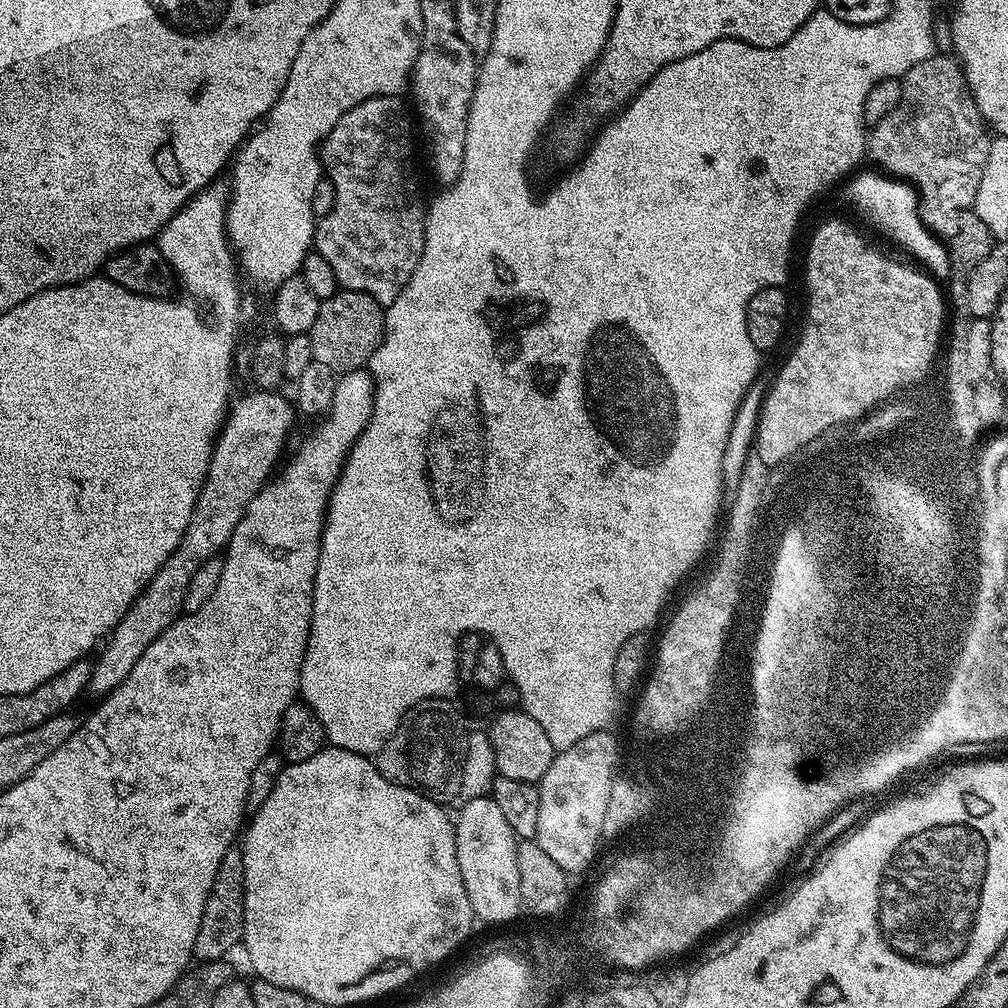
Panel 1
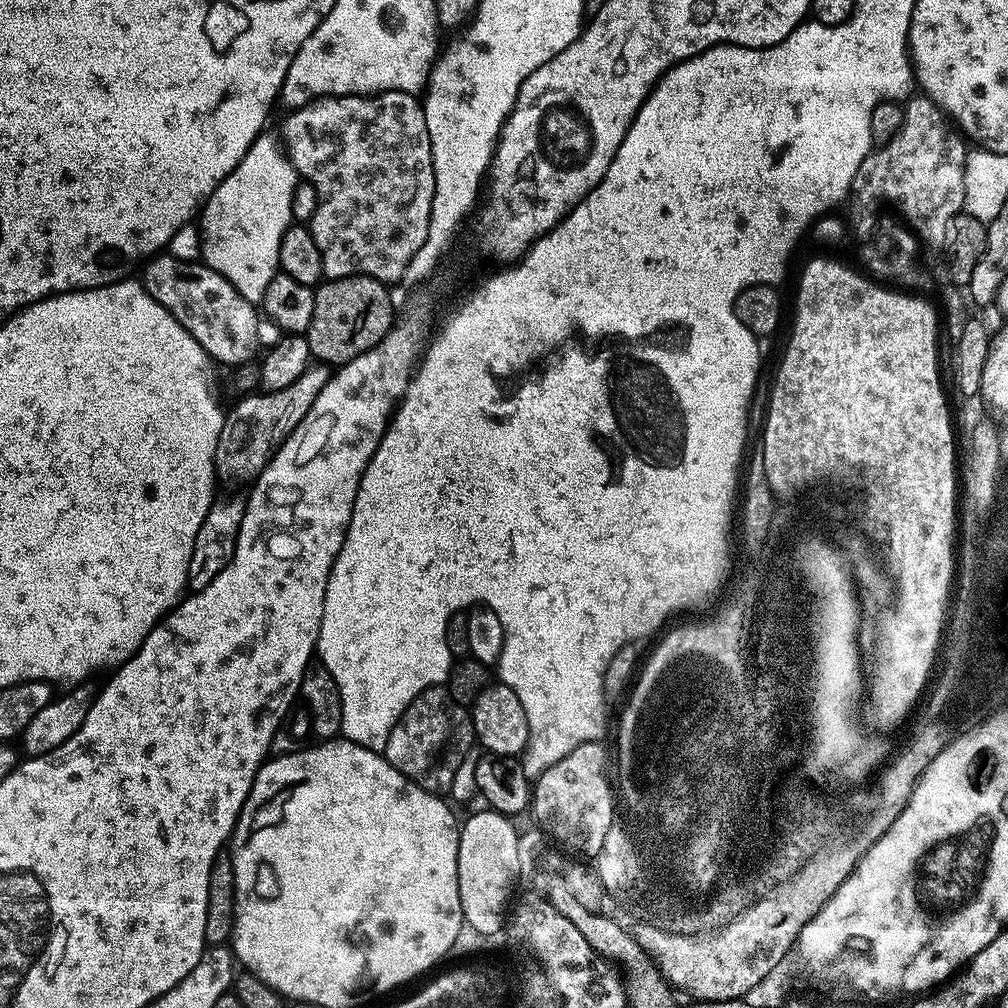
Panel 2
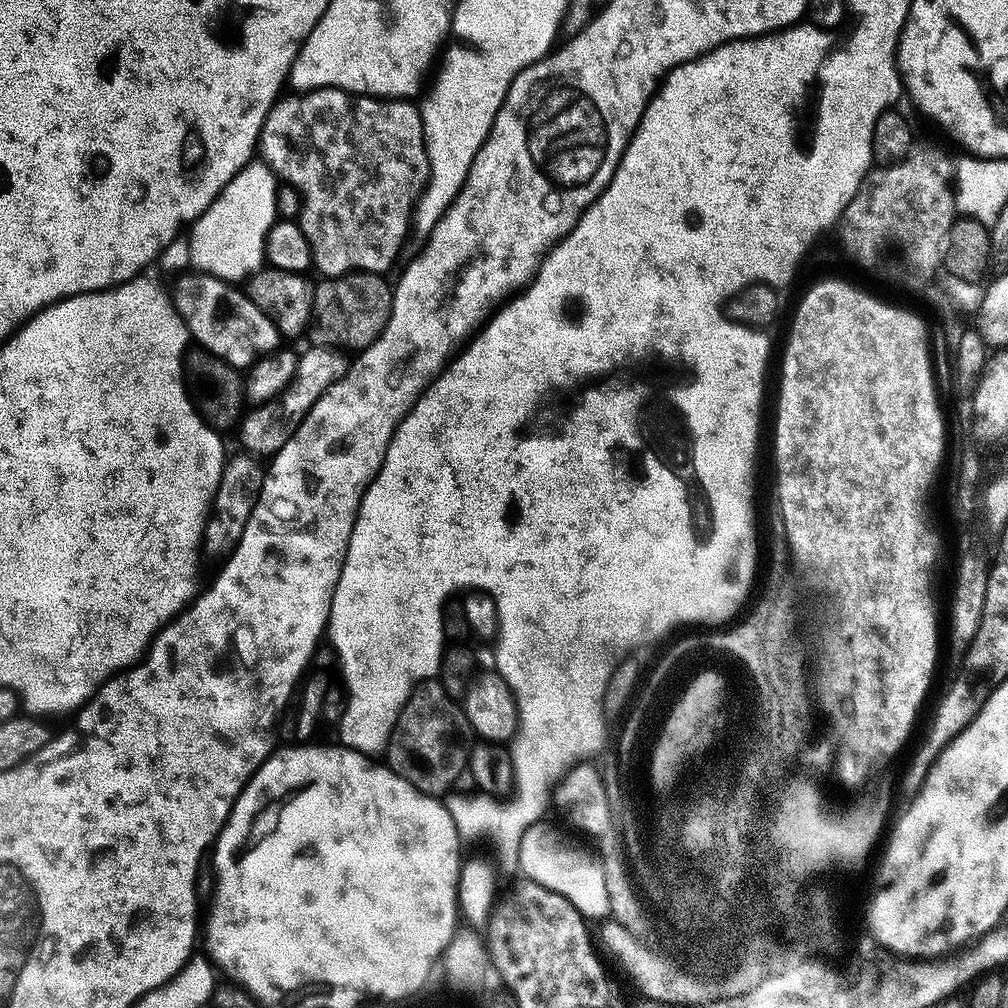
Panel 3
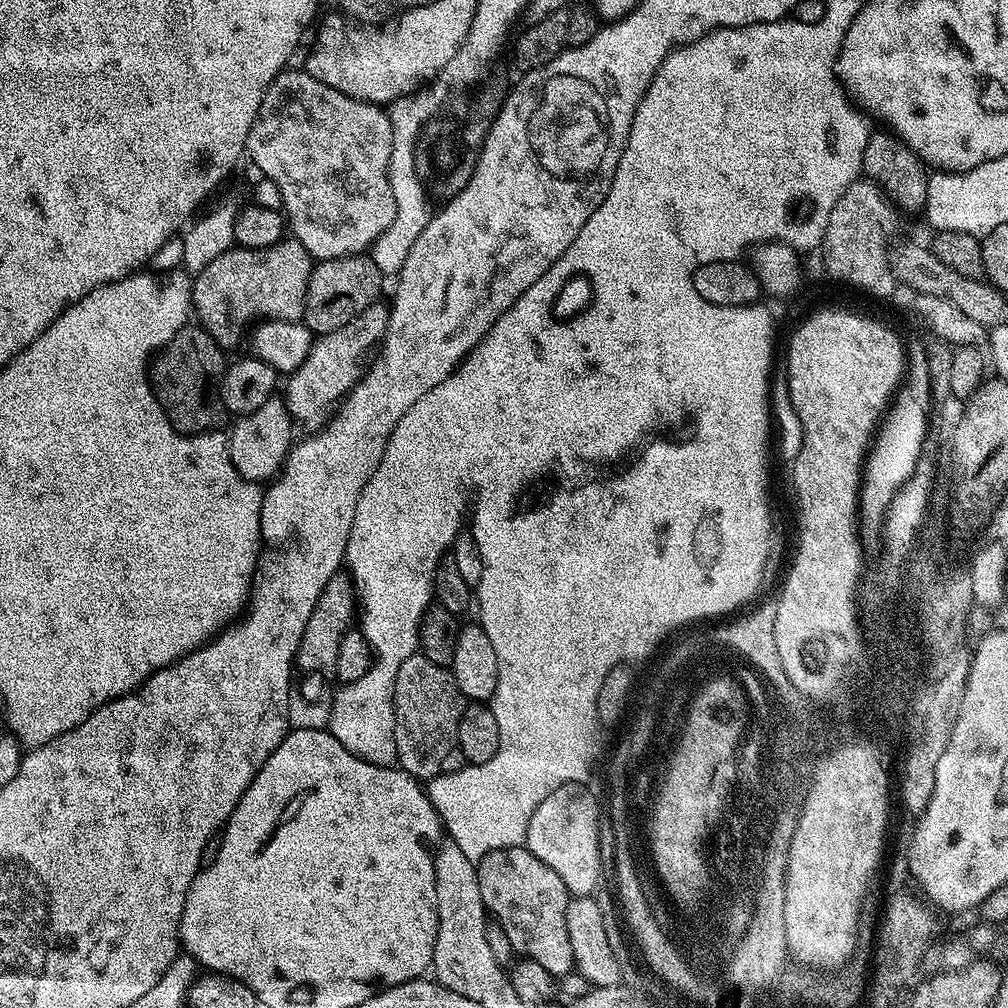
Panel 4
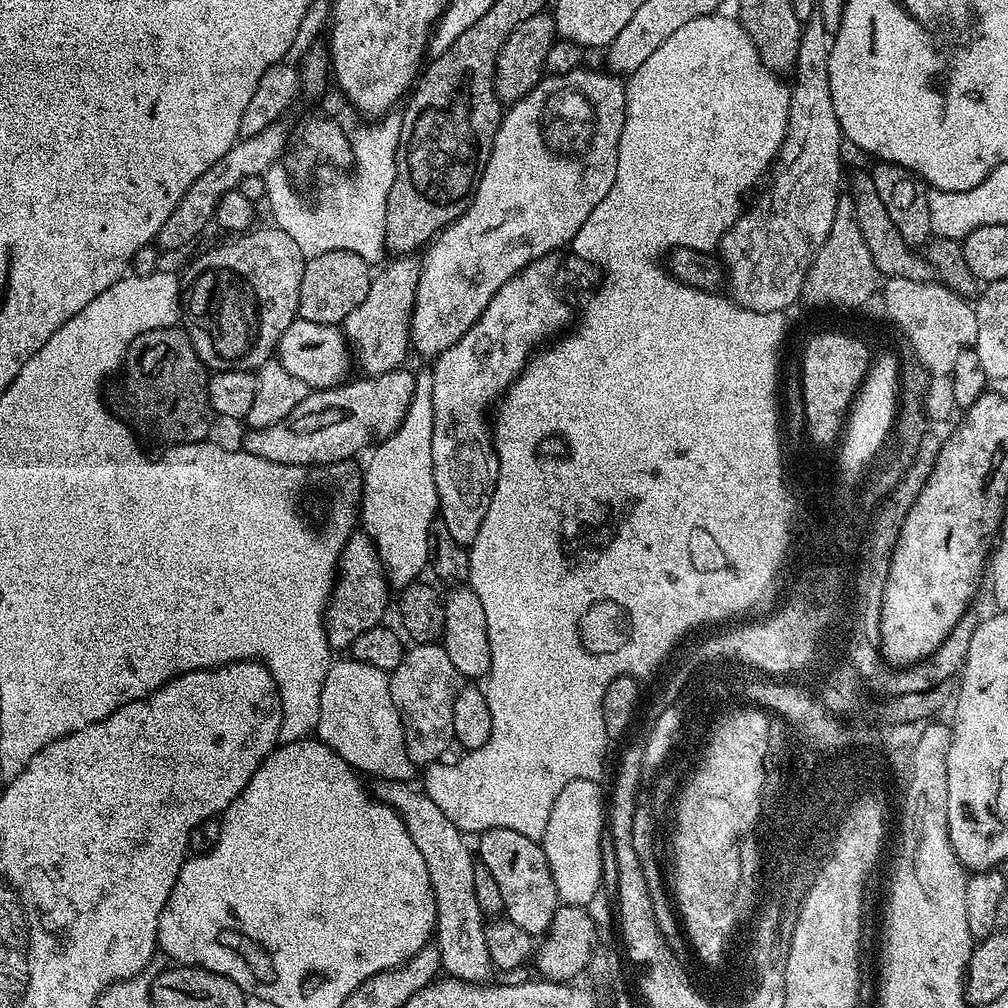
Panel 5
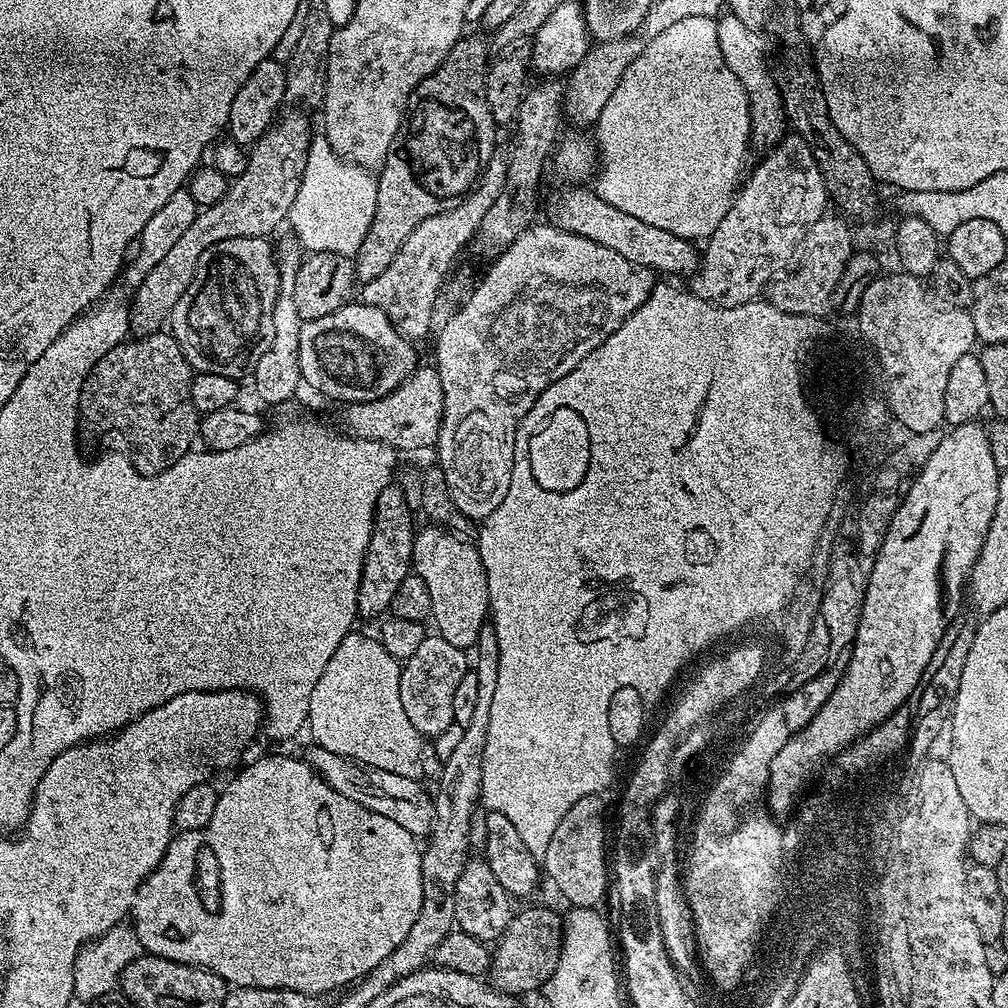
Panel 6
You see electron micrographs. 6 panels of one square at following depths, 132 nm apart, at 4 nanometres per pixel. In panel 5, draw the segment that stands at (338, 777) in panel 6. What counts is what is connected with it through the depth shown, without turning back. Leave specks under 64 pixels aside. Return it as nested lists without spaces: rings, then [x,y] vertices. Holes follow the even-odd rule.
[[[377,779],[374,788],[375,799],[381,800],[384,804],[389,804],[402,818],[410,838],[414,838],[414,846],[418,846],[418,854],[422,854],[422,862],[426,862],[426,870],[430,874],[430,886],[434,890],[436,899],[436,927],[434,929],[434,943],[440,949],[440,962],[443,971],[453,980],[464,980],[467,984],[479,984],[487,981],[488,975],[493,975],[494,969],[490,962],[490,954],[486,950],[486,917],[480,912],[478,901],[474,892],[474,859],[473,849],[468,849],[465,837],[459,828],[438,810],[435,802],[430,802],[430,798],[419,787],[414,787],[411,783],[402,781],[392,781]]]

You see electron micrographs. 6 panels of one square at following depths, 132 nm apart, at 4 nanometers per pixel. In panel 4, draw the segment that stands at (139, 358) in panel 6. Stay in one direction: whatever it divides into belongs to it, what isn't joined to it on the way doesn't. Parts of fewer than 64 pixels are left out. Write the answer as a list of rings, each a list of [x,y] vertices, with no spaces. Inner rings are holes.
[[[185,326],[180,333],[159,352],[156,353],[150,364],[150,379],[152,392],[158,398],[158,402],[164,407],[168,419],[176,425],[177,432],[185,434],[199,434],[202,432],[215,432],[223,429],[226,409],[220,397],[220,380],[224,377],[226,359],[222,353],[221,345],[217,344],[203,327]]]

